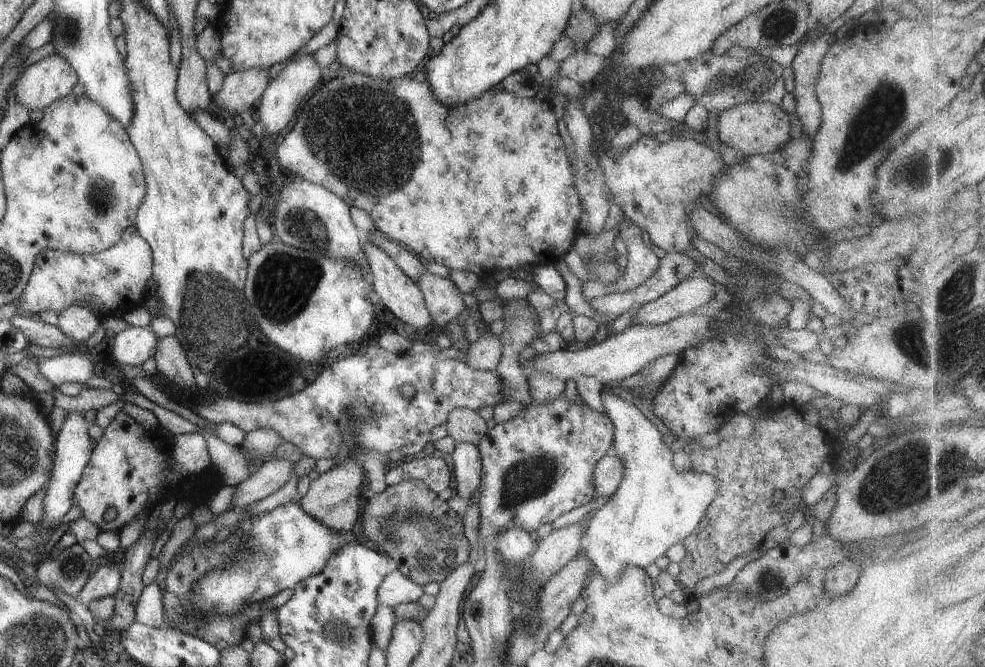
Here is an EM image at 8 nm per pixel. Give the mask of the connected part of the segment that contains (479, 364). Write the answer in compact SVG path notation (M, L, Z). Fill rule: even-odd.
M487 327L480 340L473 342L467 348L465 363L474 370L492 371L498 366L502 356L502 342L499 336L491 334Z

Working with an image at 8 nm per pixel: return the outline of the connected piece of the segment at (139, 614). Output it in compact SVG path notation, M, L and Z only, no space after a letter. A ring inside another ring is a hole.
M155 581L145 585L135 610L136 622L156 628L166 624L161 587Z

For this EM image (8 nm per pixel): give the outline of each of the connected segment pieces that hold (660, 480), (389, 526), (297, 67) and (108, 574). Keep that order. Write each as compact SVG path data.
M603 385L601 389L601 400L606 414L614 425L614 438L610 453L618 456L624 462L624 478L616 492L602 508L597 510L590 519L588 528L580 540L581 548L587 557L593 562L595 568L600 572L604 580L614 584L620 580L624 568L628 565L646 568L664 552L691 535L699 522L706 514L706 509L718 494L718 482L710 474L700 474L692 470L681 472L673 465L673 452L667 446L658 428L646 416L630 402L618 398L612 392L612 386Z
M405 480L389 485L380 494L367 493L368 504L363 504L360 518L362 530L367 540L371 540L379 550L386 552L397 563L399 571L419 585L429 582L441 583L456 567L464 564L470 554L470 543L465 535L463 517L442 501L422 480Z
M298 52L292 56L290 62L286 61L284 70L279 72L274 80L270 81L266 90L262 93L260 108L254 111L256 122L258 120L262 122L262 126L264 126L268 136L270 134L278 134L278 132L282 132L288 126L288 122L290 122L290 118L294 116L296 110L298 110L300 102L324 78L323 72L324 70L318 66L318 62L314 60L314 53L300 56L300 52Z
M124 560L121 564L119 562L118 564L116 562L102 564L94 574L91 574L84 588L80 590L80 594L76 594L74 599L87 605L92 600L98 600L103 596L112 596L120 588L122 566L124 566Z

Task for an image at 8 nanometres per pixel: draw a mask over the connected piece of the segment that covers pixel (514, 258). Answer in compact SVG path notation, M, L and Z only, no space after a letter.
M345 69L344 76L325 80L324 86L318 88L304 104L296 124L278 146L280 166L286 168L288 174L293 173L299 178L312 182L316 186L326 188L336 194L349 207L356 207L368 212L376 224L378 233L388 239L400 242L404 247L416 254L427 263L438 263L450 270L468 270L482 278L490 278L496 270L516 270L521 266L554 265L562 259L566 252L573 248L573 242L579 233L578 224L582 213L581 200L573 184L571 169L564 140L558 129L558 118L554 115L553 105L549 100L538 100L535 97L517 97L502 88L487 90L476 96L476 100L468 104L460 104L454 108L450 122L450 108L440 104L430 88L430 84L418 81L414 74L404 75L394 80L374 78Z

